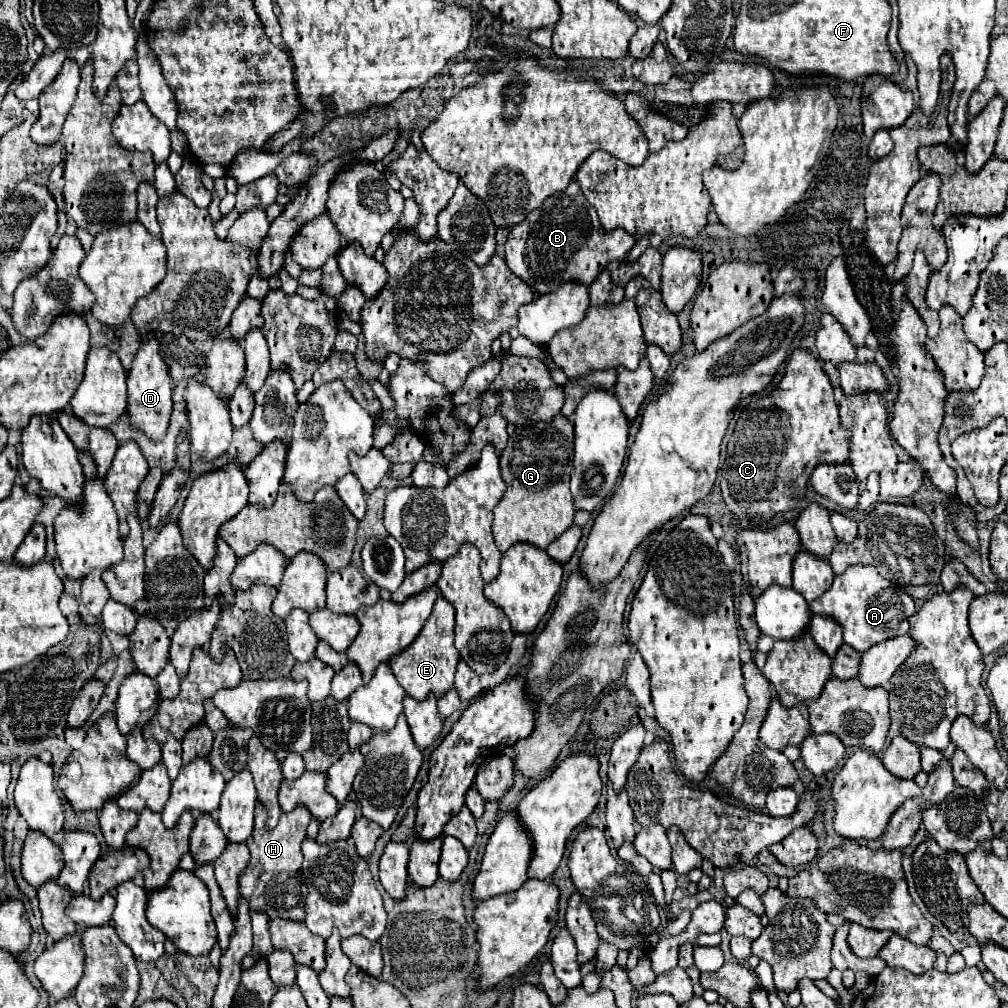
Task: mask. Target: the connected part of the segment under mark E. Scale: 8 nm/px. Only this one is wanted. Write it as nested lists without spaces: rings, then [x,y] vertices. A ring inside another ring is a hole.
[[[440,595],[436,599],[432,615],[428,617],[420,635],[412,641],[412,645],[408,645],[408,649],[394,655],[392,661],[388,661],[388,663],[390,663],[392,673],[396,675],[398,683],[402,685],[402,689],[410,697],[422,701],[428,693],[442,697],[448,689],[454,687],[454,671],[456,671],[458,659],[460,659],[460,655],[456,653],[456,647],[454,647],[454,609]]]

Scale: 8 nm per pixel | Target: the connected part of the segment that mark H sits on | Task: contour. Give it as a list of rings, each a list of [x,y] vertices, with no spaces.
[[[262,803],[256,805],[256,819],[254,819],[254,831],[246,839],[246,845],[250,849],[250,861],[240,875],[240,893],[250,899],[250,907],[256,911],[268,913],[270,919],[282,917],[282,919],[298,919],[304,921],[304,897],[308,895],[308,889],[300,875],[302,865],[302,853],[300,853],[300,841],[306,837],[306,827],[310,823],[310,813],[306,807],[296,805],[292,811],[282,813],[280,821],[274,829],[266,829],[266,807]]]

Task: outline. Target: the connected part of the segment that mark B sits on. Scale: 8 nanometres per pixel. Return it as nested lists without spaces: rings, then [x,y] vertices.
[[[576,179],[570,181],[566,191],[554,193],[540,209],[528,213],[528,217],[514,225],[506,241],[506,263],[518,277],[524,277],[536,293],[556,291],[564,281],[580,281],[590,285],[600,269],[608,267],[614,261],[628,257],[634,247],[636,237],[624,229],[606,231],[594,207],[582,195],[582,189]]]

